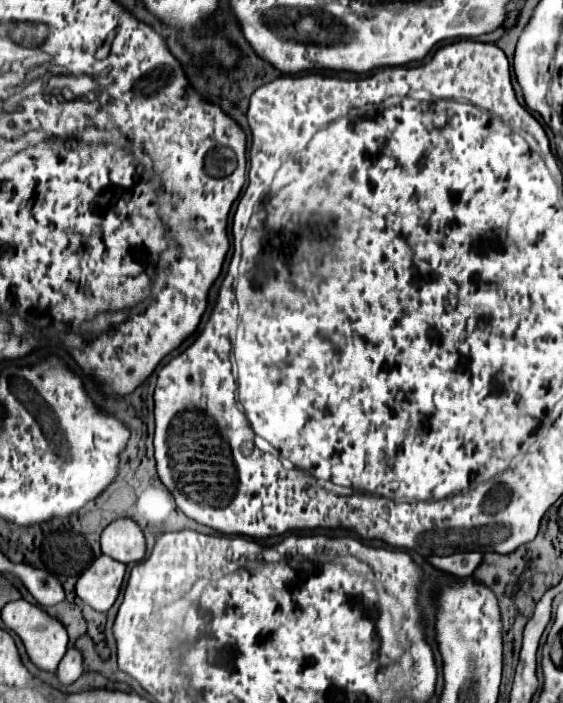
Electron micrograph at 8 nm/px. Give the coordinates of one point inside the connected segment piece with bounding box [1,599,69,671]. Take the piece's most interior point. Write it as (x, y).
(45, 638)

